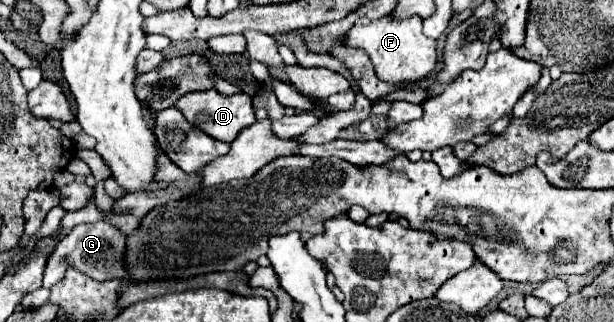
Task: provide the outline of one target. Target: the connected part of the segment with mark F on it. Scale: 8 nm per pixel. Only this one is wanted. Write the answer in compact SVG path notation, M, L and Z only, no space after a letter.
M386 16L380 20L358 18L358 22L354 22L354 26L342 36L342 42L348 48L364 50L370 56L376 74L384 82L396 86L408 86L410 82L422 80L436 66L436 42L422 34L422 18L418 16L410 16L410 18Z

